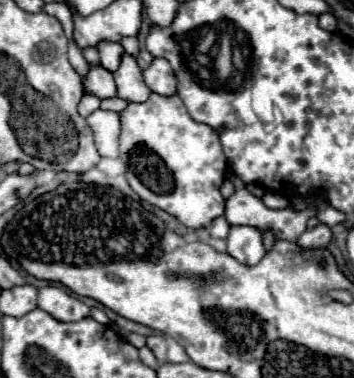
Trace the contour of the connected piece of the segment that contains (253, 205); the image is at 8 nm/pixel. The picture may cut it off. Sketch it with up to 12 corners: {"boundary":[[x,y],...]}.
{"boundary":[[238,177],[226,199],[230,225],[272,229],[276,239],[296,241],[312,207],[268,209]]}

